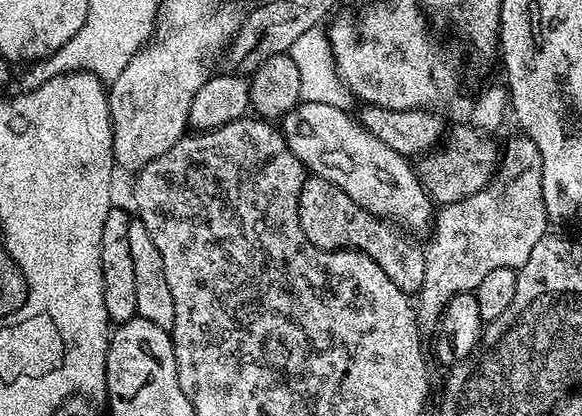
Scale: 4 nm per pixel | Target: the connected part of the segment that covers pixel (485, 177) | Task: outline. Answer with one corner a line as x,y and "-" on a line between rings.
463,121
459,127
454,127
451,131
449,128
440,145
433,151
425,152
417,160
418,179
435,204
445,205
464,201
464,197
480,193
480,189
494,178
498,170
500,147
490,139
493,138
489,134
480,133
479,128

